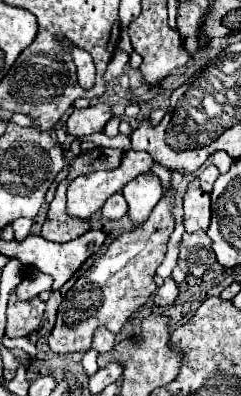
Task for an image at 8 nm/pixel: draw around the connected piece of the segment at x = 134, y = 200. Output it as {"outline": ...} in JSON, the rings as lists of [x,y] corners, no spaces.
{"outline":[[[147,172],[134,178],[122,188],[122,194],[128,202],[128,216],[134,228],[142,226],[152,208],[158,204],[158,198],[163,194],[162,184],[159,178],[152,172]]]}

